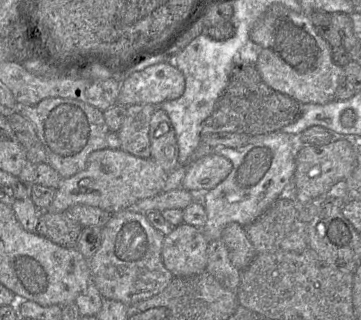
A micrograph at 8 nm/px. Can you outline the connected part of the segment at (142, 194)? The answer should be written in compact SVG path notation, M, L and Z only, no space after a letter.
M122 149L97 150L89 155L84 169L61 180L49 210L67 212L71 207L83 204L115 214L133 208L139 200L162 193L166 175L152 158L140 158Z

